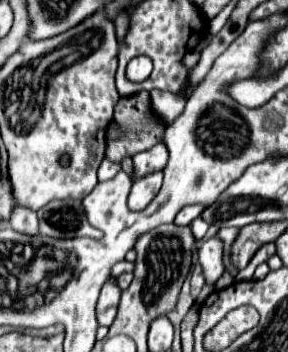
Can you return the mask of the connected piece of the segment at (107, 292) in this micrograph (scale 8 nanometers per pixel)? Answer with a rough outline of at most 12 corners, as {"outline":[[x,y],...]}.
{"outline":[[107,282],[97,302],[99,326],[111,326],[119,294],[115,282]]}

